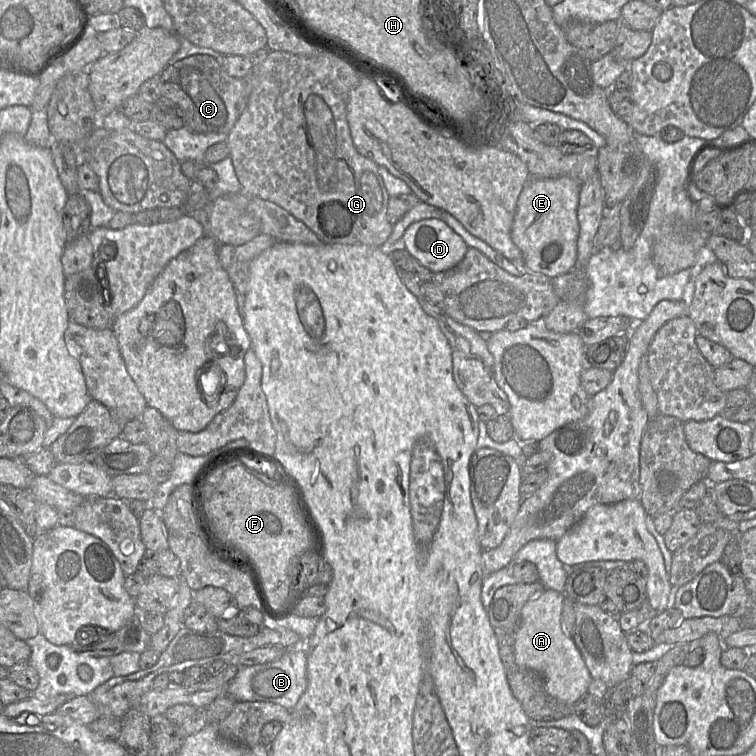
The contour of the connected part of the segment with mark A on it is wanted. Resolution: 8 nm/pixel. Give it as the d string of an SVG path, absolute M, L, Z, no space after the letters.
M546 589L526 602L522 608L521 623L515 638L514 657L519 666L530 669L542 677L549 695L574 705L588 692L593 679L573 638L562 628L564 598L563 593Z

